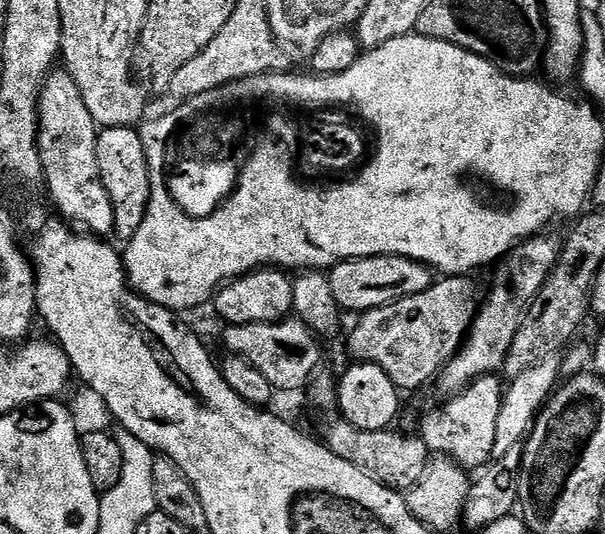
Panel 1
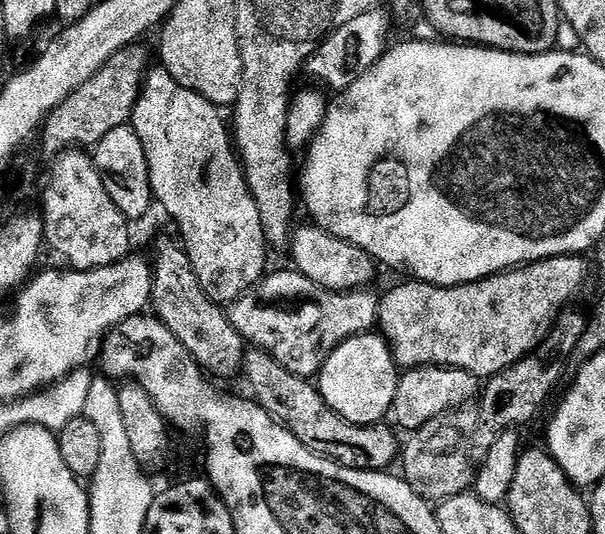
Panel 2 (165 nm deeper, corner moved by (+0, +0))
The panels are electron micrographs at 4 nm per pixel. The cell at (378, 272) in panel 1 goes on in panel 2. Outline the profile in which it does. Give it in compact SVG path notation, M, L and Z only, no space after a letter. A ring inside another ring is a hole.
M307 226L308 228L297 227L295 229L290 253L295 271L300 275L310 278L316 287L334 292L355 292L369 287L368 284L376 276L377 261L372 259L366 250L354 246L337 236L331 236L329 232L323 232L321 228Z

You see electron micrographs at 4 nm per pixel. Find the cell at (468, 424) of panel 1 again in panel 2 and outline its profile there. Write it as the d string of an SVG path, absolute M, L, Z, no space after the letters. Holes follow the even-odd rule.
M410 368L401 375L398 382L390 416L396 419L397 429L405 428L405 433L411 434L426 426L426 422L455 413L455 408L471 400L473 403L481 388L478 377L461 368Z

